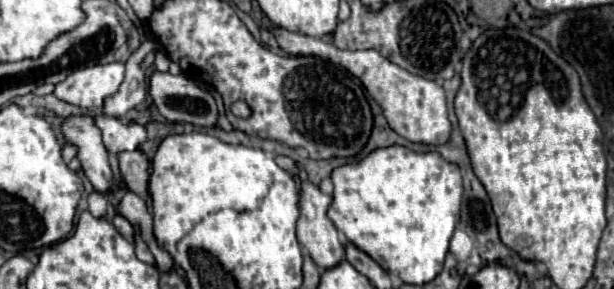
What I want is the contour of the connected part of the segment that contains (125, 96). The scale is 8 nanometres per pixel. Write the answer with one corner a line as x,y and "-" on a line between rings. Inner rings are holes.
146,39
140,45
138,53
134,53
134,57
130,57
130,61
126,61
124,81
120,83
116,93
106,97
106,101
102,105
102,115
106,115
106,117
122,117
130,109
138,107
144,101
144,97
148,93
148,85
146,85
146,73
140,67
140,63
142,63
144,55
148,55
154,49
156,49
156,41

